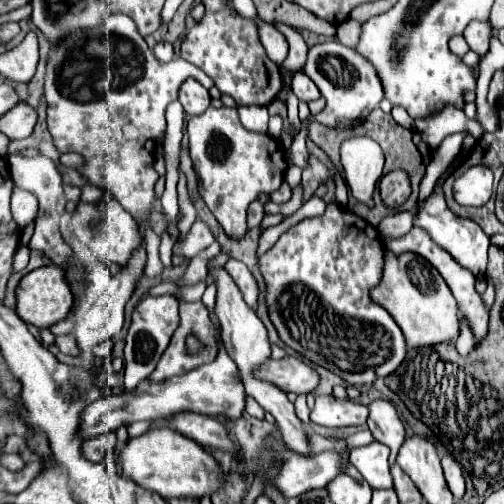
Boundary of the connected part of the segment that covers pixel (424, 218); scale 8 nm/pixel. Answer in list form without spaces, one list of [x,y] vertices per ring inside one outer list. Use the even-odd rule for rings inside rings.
[[[438,179],[432,194],[424,200],[424,202],[418,202],[416,204],[416,212],[414,212],[414,226],[422,228],[428,232],[428,236],[438,244],[442,246],[448,254],[454,256],[454,260],[458,264],[462,264],[464,268],[472,270],[476,276],[482,276],[486,272],[486,248],[490,246],[490,240],[486,238],[486,234],[482,232],[482,228],[478,224],[474,224],[472,220],[468,218],[460,218],[456,214],[450,212],[450,208],[446,206],[444,202],[444,192],[442,189],[441,180]]]

